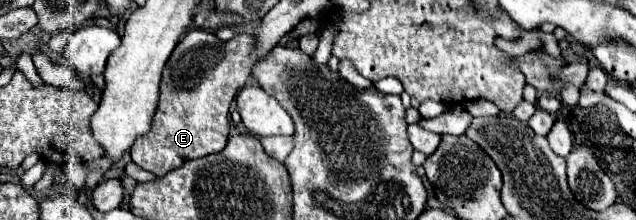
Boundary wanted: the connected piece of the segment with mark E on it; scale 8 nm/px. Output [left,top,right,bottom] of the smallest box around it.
[130,28,254,176]

